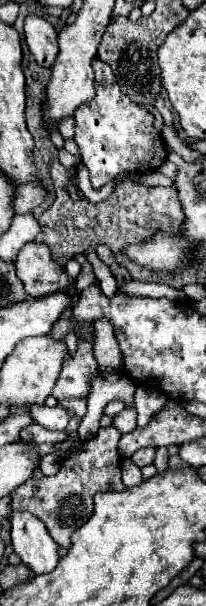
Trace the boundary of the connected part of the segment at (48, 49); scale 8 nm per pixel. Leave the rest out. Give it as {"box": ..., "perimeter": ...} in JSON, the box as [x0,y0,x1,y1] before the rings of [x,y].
{"box":[24,16,58,68],"perimeter":[[[28,16],[24,22],[26,42],[36,58],[36,62],[42,68],[50,68],[58,56],[58,42],[56,42],[56,30],[52,24],[48,24],[40,16]]]}

